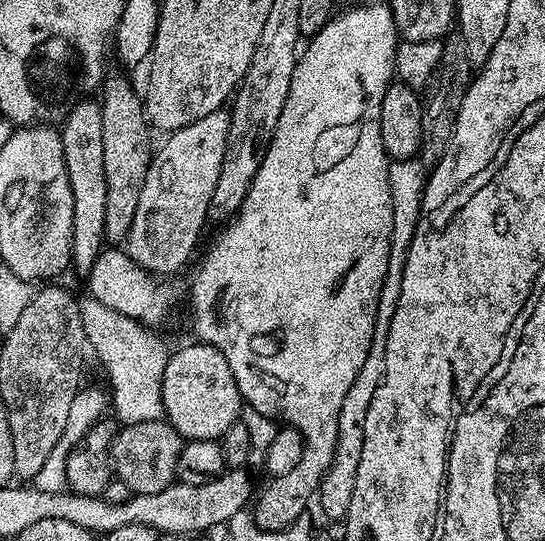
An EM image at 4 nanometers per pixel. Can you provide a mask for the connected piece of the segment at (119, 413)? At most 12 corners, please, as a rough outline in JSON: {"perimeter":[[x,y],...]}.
{"perimeter":[[78,297],[124,425],[164,419],[170,358],[154,329]]}

